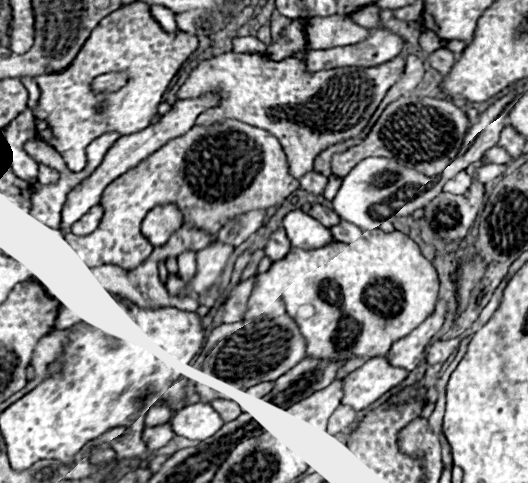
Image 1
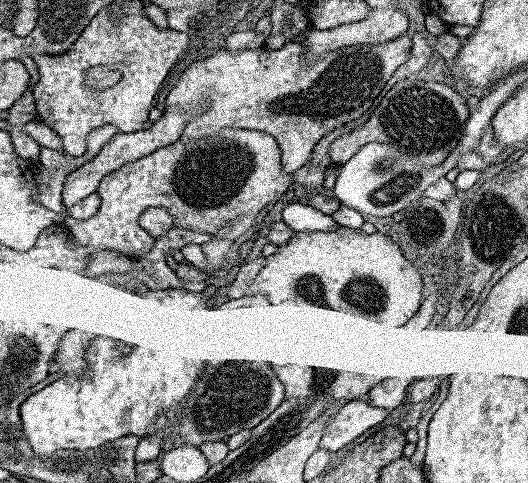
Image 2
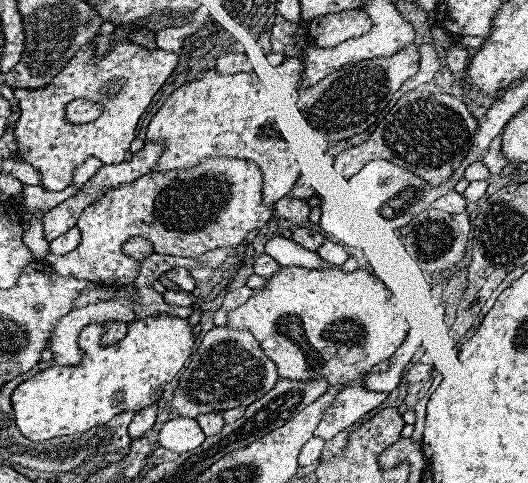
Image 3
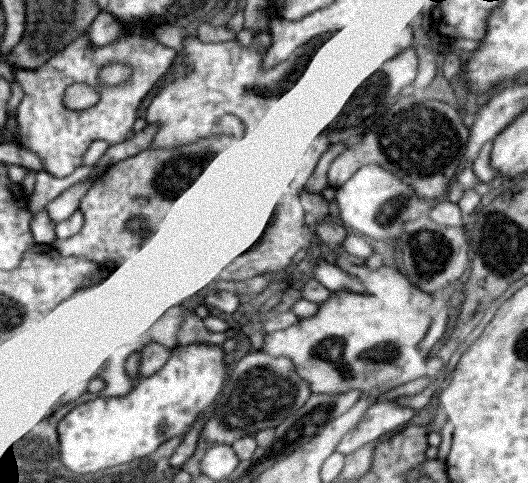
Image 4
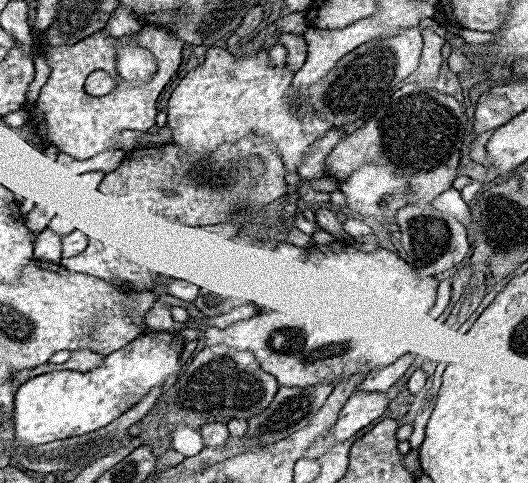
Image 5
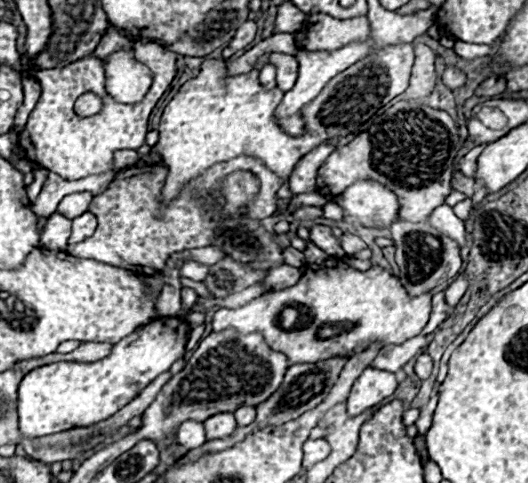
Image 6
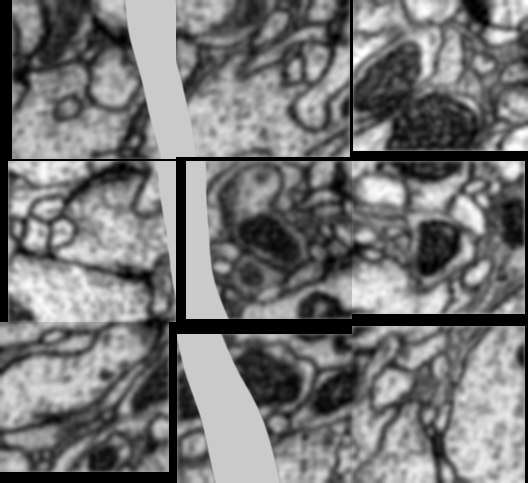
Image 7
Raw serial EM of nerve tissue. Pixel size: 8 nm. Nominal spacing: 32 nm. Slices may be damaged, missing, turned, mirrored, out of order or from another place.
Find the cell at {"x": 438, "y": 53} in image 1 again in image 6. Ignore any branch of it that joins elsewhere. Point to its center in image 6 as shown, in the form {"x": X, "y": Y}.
{"x": 455, "y": 79}

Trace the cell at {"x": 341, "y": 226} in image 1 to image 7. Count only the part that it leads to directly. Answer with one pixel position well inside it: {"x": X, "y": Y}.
{"x": 365, "y": 237}

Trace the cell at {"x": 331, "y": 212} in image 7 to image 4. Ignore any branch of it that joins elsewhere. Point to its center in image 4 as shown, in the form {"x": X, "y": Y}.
{"x": 313, "y": 205}

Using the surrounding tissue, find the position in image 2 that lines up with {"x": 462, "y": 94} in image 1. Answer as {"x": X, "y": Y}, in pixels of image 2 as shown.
{"x": 465, "y": 81}

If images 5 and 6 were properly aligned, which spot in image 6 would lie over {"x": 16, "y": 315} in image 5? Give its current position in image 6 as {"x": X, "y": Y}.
{"x": 21, "y": 306}

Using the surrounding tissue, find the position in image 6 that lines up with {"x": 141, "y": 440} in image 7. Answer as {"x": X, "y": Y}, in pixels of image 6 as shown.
{"x": 169, "y": 447}

